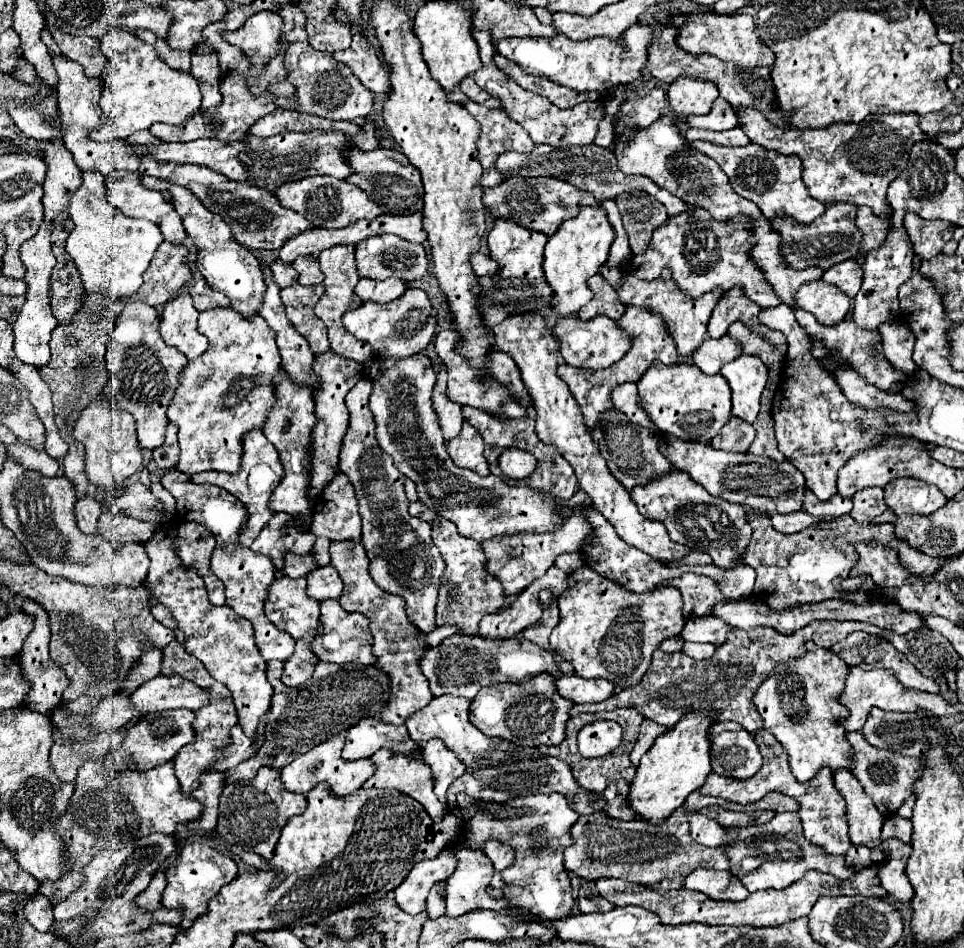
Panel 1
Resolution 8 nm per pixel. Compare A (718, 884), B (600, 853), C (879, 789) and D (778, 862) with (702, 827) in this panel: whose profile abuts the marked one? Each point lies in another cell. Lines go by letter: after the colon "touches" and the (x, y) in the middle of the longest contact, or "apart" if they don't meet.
A: apart
B: touches (696, 840)
C: apart
D: touches (731, 839)

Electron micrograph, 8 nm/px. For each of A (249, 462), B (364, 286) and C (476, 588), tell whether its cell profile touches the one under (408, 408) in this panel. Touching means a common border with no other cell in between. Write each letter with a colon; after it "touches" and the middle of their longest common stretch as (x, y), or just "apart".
A: apart
B: apart
C: touches (458, 530)

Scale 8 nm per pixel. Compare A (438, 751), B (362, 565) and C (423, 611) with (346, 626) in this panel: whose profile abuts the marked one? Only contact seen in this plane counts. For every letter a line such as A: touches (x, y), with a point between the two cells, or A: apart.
A: apart
B: touches (369, 626)
C: apart

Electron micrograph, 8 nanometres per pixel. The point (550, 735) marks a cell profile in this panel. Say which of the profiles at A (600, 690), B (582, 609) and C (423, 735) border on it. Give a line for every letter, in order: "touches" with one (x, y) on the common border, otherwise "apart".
A: touches (561, 695)
B: apart
C: touches (494, 736)

